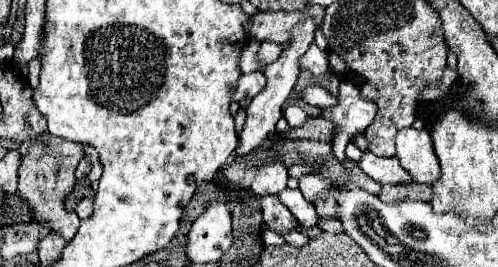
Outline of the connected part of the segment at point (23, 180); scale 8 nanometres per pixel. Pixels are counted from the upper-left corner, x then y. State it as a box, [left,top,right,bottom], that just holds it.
[19,132,85,242]

